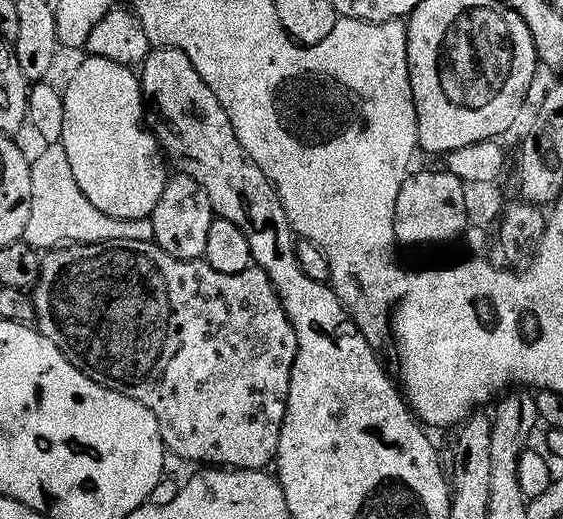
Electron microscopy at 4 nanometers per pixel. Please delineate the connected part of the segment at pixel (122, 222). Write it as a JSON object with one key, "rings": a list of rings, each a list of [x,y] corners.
{"rings":[[[61,143],[45,148],[46,152],[32,163],[32,217],[28,217],[28,229],[24,229],[22,239],[40,253],[53,251],[67,245],[83,243],[127,243],[140,241],[154,242],[154,220],[117,219],[108,217],[84,197],[84,189],[76,185],[72,177],[72,165],[68,153],[64,153]]]}

